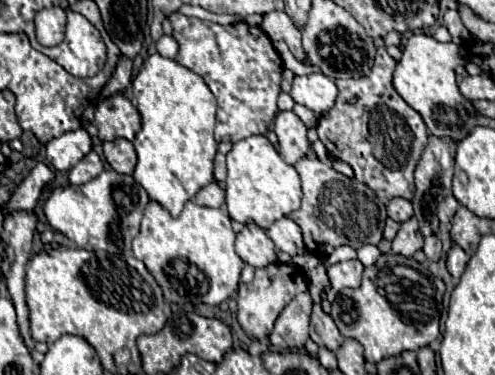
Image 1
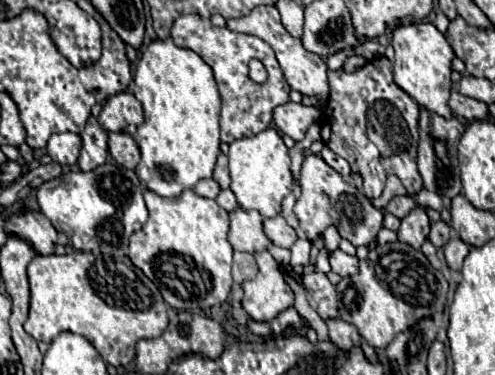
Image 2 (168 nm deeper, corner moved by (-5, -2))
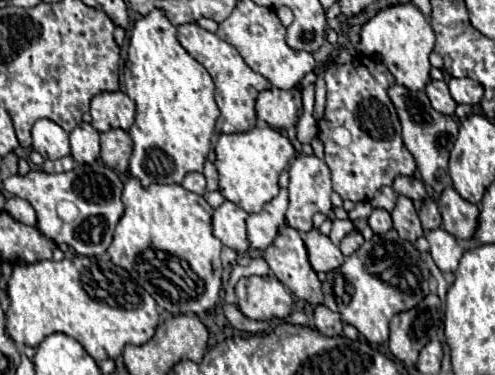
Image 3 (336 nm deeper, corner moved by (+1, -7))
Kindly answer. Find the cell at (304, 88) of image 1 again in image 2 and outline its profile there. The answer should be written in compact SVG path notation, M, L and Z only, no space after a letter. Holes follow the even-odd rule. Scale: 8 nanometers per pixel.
M260 5L260 7L254 7L248 15L244 17L236 17L236 19L228 19L226 21L226 27L232 29L232 31L238 31L238 33L246 33L246 35L254 35L254 37L260 37L262 41L266 41L274 53L276 53L276 59L282 67L282 73L288 81L288 85L296 91L300 91L302 95L316 95L322 103L322 107L326 105L328 101L328 93L330 93L330 87L328 87L328 79L326 79L326 61L320 57L320 55L312 55L310 51L306 51L300 43L300 39L292 37L282 21L280 21L280 13L274 5Z

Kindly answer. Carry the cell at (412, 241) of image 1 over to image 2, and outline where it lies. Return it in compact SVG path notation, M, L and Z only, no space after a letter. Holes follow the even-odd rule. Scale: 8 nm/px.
M414 207L402 221L400 221L400 229L398 229L398 241L412 245L414 249L420 249L422 243L428 239L428 231L430 231L430 221L428 215L422 207Z

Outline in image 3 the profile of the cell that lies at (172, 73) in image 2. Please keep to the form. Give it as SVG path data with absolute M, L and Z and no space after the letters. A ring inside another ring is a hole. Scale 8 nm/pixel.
M154 10L142 16L130 36L128 60L124 66L126 94L136 102L136 122L128 130L134 150L130 158L130 174L142 182L144 188L150 184L182 184L190 172L202 172L206 156L210 152L210 138L220 110L214 102L214 82L206 68L198 64L176 40L176 28L166 20L162 10Z

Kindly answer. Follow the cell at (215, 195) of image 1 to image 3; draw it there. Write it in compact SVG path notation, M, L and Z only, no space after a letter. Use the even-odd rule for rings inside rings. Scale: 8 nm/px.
M194 172L194 174L190 174L190 176L186 176L186 180L182 182L182 186L186 188L186 190L190 190L190 192L194 192L194 194L204 194L206 192L206 180L204 180L204 174L198 174L198 172Z

